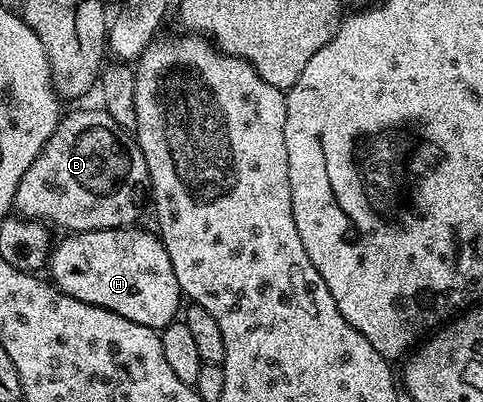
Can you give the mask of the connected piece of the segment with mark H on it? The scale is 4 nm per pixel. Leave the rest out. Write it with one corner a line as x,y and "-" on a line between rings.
127,227
124,229
97,229
96,231
88,231
87,233
71,232
62,242
55,244
49,252
48,270
50,269
50,277
53,288
62,290
63,293
72,295
72,299
80,299
89,305
96,307
104,307
108,311
112,311
116,315
122,315
126,319
132,319
132,323
140,323
149,329
163,330
170,325
179,316
178,304
183,304
182,288
180,283
176,283
176,271
172,271
172,259
168,259
168,251
164,247
162,238
157,232
146,229
138,229
139,227

